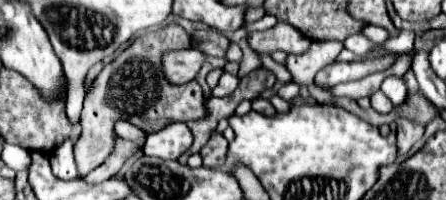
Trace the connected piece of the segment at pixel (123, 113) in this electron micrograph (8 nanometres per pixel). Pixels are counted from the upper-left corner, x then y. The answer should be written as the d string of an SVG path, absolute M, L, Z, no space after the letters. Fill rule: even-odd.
M167 25L159 31L137 37L127 49L119 53L95 79L85 97L81 113L81 135L75 143L75 163L79 177L85 177L99 167L109 151L113 151L113 125L117 119L129 119L143 131L161 131L173 121L193 121L205 117L205 99L197 81L185 85L169 85L161 71L161 55L165 51L189 49L191 37L181 25Z

